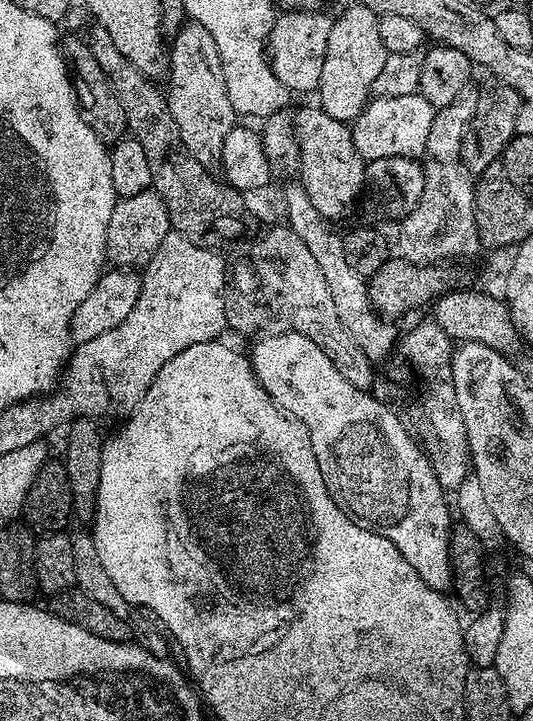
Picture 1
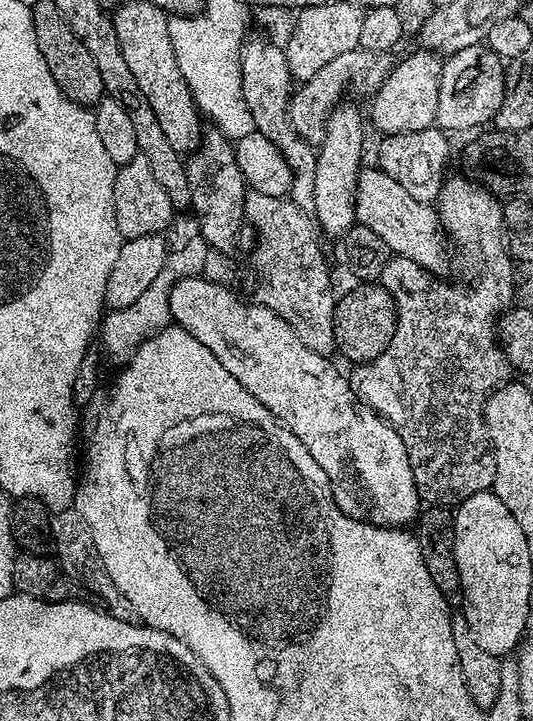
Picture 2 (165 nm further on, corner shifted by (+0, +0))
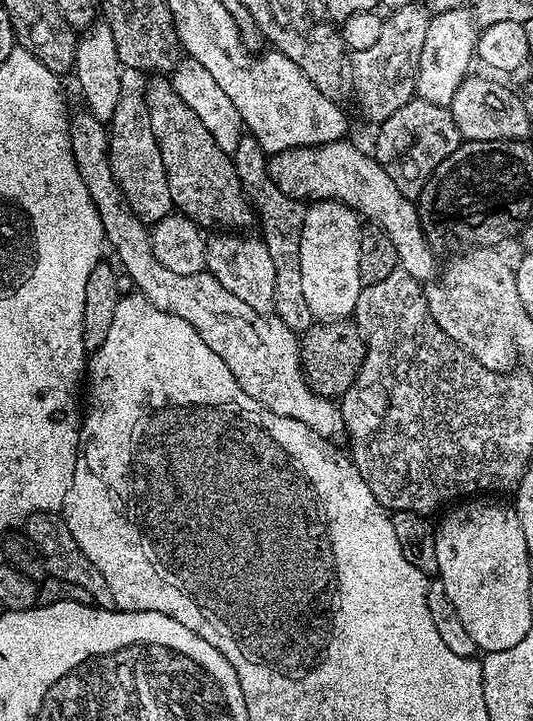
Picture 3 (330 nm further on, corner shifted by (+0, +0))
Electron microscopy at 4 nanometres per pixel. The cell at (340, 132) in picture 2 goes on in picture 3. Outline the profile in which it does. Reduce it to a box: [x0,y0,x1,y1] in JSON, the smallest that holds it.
[298,200,361,321]

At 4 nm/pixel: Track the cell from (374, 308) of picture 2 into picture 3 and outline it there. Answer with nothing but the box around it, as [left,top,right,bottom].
[300,321,366,399]

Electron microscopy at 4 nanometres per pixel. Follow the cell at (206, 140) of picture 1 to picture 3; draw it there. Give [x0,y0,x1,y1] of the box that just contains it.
[205,234,274,314]

